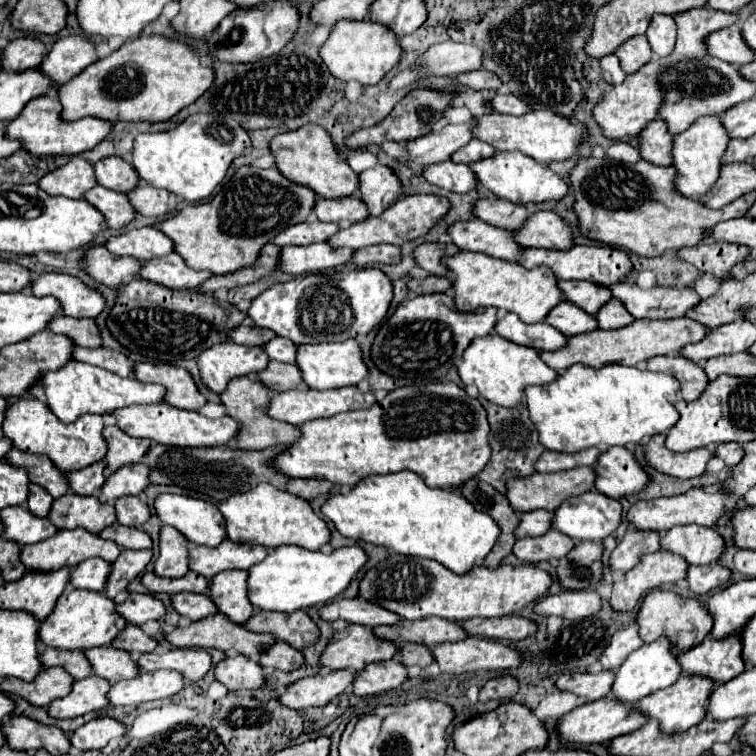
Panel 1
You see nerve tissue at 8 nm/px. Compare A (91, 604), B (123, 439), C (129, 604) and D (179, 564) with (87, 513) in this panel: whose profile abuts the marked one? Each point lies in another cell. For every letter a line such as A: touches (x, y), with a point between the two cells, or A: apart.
A: apart
B: apart
C: apart
D: apart

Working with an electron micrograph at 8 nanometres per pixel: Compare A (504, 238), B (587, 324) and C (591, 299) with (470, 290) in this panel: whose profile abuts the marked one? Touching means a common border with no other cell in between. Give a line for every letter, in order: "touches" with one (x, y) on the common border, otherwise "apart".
A: touches (489, 255)
B: touches (551, 308)
C: touches (559, 289)

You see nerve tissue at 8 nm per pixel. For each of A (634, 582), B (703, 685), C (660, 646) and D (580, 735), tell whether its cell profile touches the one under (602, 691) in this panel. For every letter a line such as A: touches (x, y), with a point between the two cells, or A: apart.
A: apart
B: apart
C: touches (613, 682)
D: touches (599, 699)

